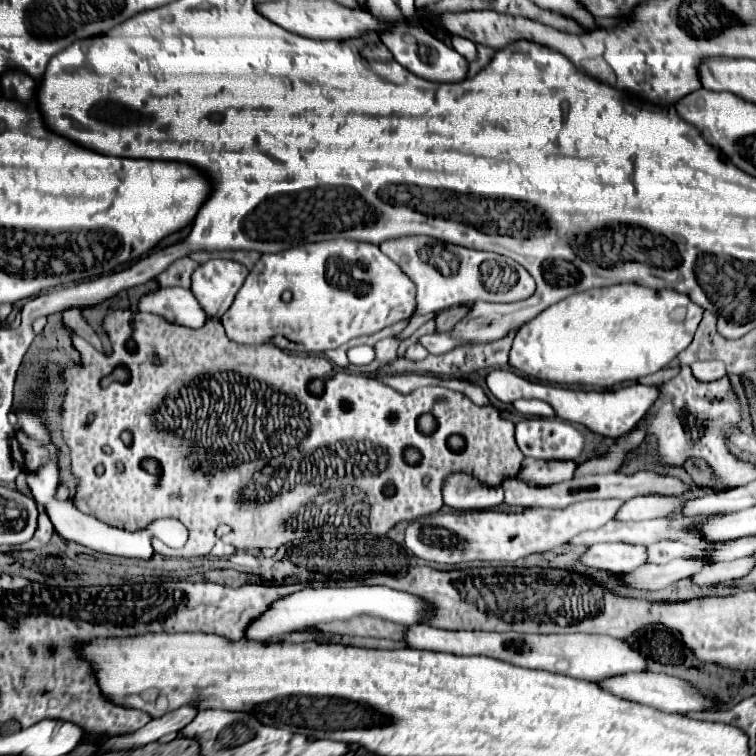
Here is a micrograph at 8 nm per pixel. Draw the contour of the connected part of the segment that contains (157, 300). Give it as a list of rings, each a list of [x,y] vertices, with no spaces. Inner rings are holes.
[[[157,288],[141,298],[138,310],[159,314],[173,324],[189,328],[201,328],[209,318],[205,316],[203,306],[193,298],[193,292],[185,288]]]

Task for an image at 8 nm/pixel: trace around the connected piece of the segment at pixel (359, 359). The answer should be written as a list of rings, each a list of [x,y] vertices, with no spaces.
[[[355,346],[355,348],[347,350],[347,356],[349,356],[351,364],[363,366],[363,364],[369,364],[375,358],[375,352],[373,352],[371,346]]]

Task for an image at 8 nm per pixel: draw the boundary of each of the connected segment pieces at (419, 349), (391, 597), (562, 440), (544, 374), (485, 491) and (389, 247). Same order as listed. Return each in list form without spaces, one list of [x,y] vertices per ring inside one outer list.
[[[413,344],[413,346],[409,346],[407,352],[405,352],[405,358],[407,358],[407,360],[413,360],[413,362],[425,360],[427,356],[429,356],[429,352],[427,352],[421,344]]]
[[[319,586],[319,588],[303,588],[299,592],[287,594],[279,600],[275,600],[265,614],[261,614],[259,618],[255,618],[247,630],[245,630],[245,638],[253,640],[253,642],[273,642],[275,638],[295,632],[295,630],[311,630],[317,624],[323,622],[333,622],[333,620],[349,620],[353,616],[375,616],[375,618],[383,618],[395,624],[403,624],[403,626],[413,626],[413,624],[421,624],[423,618],[433,614],[433,604],[403,592],[403,590],[395,590],[389,586],[351,586],[351,588],[331,588],[331,586]]]
[[[515,400],[513,406],[523,414],[523,416],[537,416],[537,418],[527,418],[517,422],[515,426],[515,438],[517,446],[521,452],[529,458],[539,458],[539,460],[579,460],[585,448],[585,438],[583,434],[569,422],[563,422],[555,418],[555,410],[543,402],[543,400]]]
[[[635,284],[585,290],[521,326],[509,352],[509,366],[549,384],[613,388],[665,368],[691,344],[701,314],[703,308],[673,290],[655,292]]]
[[[451,474],[443,486],[443,500],[457,510],[485,510],[503,504],[503,490],[485,486],[469,474]]]
[[[429,236],[393,238],[389,242],[383,242],[379,248],[393,262],[397,262],[403,268],[403,272],[415,282],[417,314],[439,312],[459,304],[475,304],[479,300],[499,304],[519,302],[531,298],[537,288],[533,276],[521,264],[495,252],[471,250]]]

